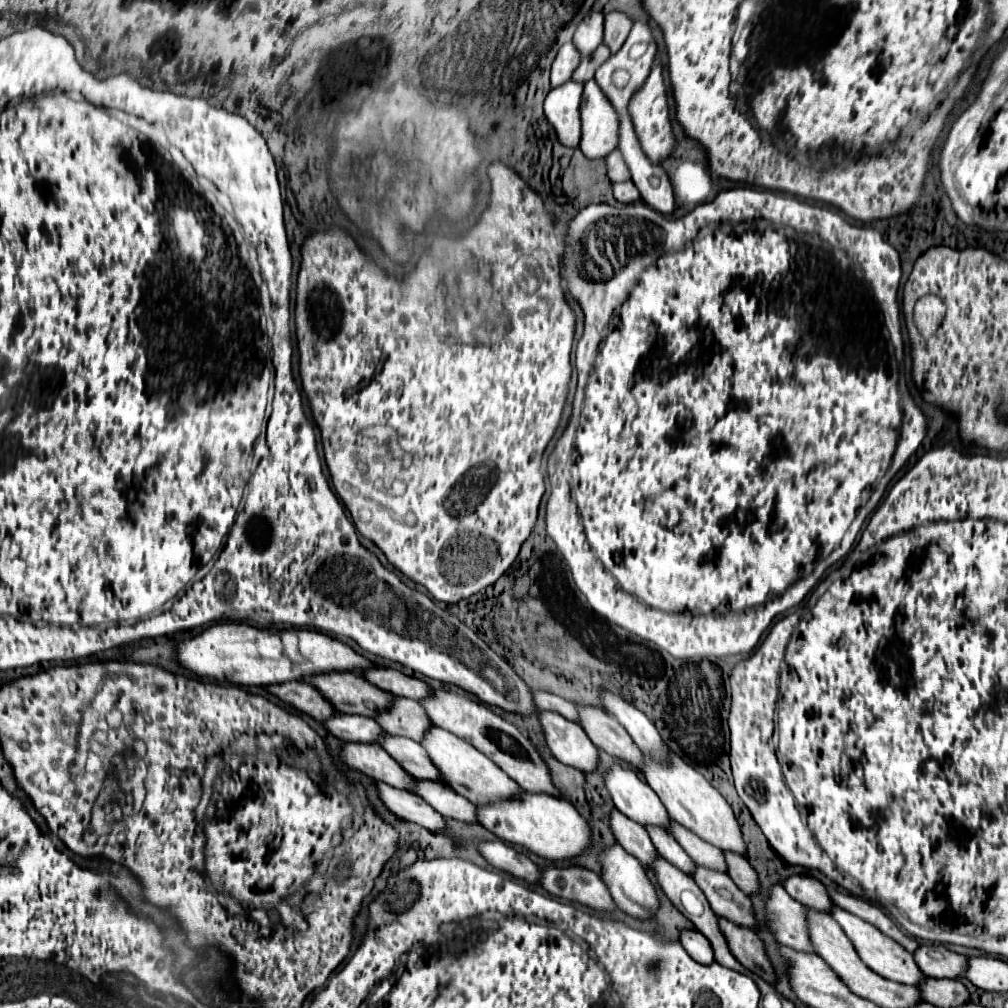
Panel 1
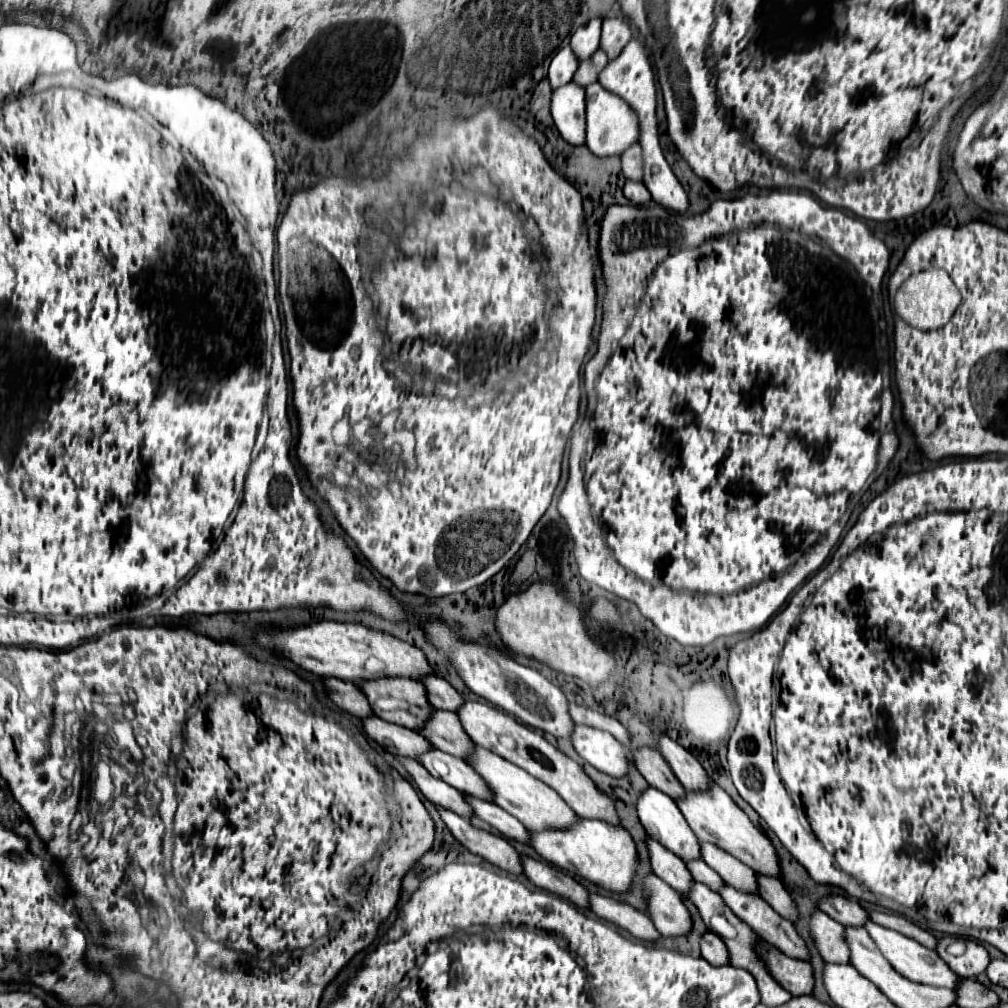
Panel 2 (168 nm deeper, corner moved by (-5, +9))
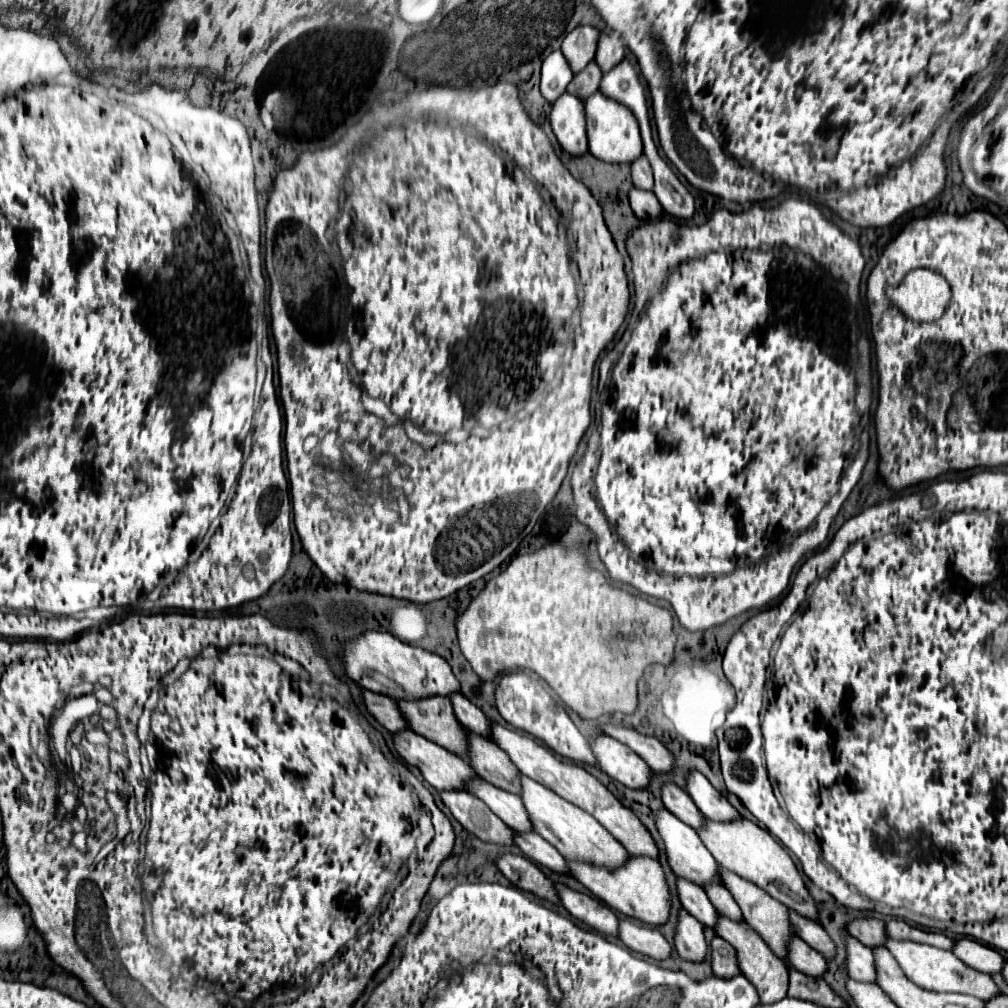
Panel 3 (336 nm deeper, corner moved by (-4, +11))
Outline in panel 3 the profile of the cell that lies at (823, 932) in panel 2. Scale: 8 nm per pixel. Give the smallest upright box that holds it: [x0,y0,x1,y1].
[843,934,875,982]

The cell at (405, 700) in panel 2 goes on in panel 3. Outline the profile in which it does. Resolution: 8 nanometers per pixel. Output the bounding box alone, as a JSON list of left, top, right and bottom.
[399,696,463,756]

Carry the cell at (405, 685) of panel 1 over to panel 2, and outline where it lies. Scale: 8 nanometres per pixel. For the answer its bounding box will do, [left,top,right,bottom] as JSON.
[420,674,464,710]

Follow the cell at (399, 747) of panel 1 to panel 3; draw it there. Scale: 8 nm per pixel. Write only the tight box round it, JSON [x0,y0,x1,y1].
[467,778,535,832]

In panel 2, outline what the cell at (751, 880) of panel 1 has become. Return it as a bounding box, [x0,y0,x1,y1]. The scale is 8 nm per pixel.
[756,874,796,922]

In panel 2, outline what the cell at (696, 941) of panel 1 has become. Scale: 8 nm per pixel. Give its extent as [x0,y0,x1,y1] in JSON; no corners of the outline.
[700,932,728,966]

